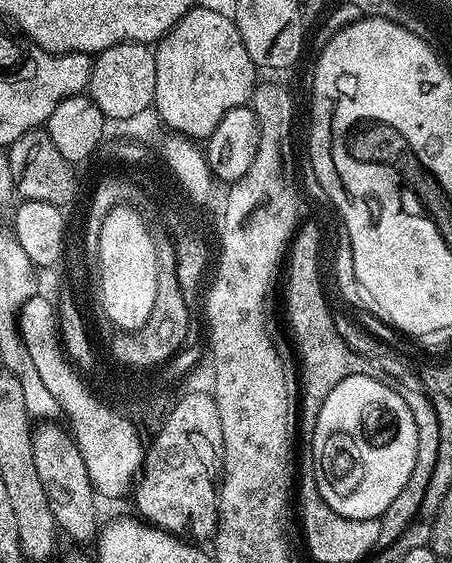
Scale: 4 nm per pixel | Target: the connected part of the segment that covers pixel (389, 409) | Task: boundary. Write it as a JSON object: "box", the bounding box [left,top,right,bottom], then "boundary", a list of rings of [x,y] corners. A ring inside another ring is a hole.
{"box":[311,375,415,519],"boundary":[[[362,375],[347,377],[327,393],[315,421],[311,446],[313,476],[323,501],[343,517],[381,519],[415,466],[415,417],[388,382]]]}

